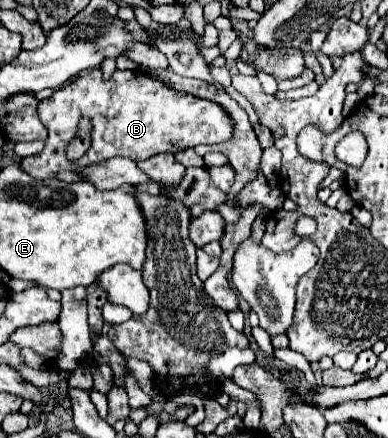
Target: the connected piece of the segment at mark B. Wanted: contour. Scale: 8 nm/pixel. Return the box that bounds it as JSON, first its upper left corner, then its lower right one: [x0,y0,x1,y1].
[21,69,233,179]

